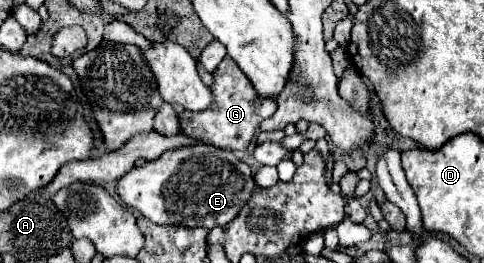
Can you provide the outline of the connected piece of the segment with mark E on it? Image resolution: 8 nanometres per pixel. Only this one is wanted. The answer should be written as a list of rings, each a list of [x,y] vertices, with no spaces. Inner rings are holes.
[[[202,143],[164,151],[160,159],[134,167],[118,181],[118,195],[146,219],[158,225],[168,223],[206,229],[230,223],[254,191],[256,181],[244,161],[232,151]]]

